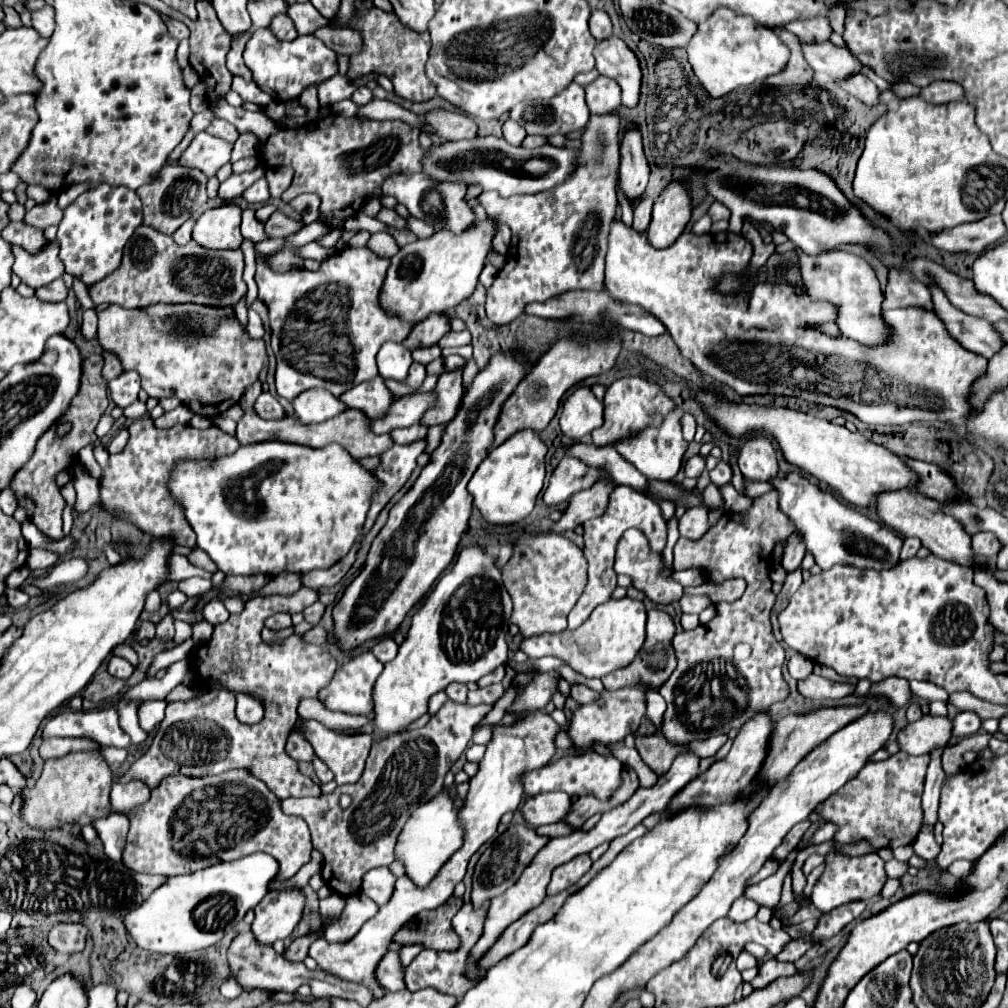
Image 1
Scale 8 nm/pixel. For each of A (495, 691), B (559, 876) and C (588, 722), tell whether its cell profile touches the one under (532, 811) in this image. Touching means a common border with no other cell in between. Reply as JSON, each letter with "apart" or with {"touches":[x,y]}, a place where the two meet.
{"A":"apart","B":"apart","C":"apart"}

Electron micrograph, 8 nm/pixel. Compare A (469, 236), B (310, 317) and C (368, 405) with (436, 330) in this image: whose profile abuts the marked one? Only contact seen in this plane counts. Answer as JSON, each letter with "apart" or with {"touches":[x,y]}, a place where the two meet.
{"A":{"touches":[429,314]},"B":{"touches":[408,333]},"C":"apart"}

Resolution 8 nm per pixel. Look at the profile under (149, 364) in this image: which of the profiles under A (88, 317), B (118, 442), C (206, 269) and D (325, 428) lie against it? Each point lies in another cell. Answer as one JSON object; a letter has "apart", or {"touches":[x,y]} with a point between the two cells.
{"A":{"touches":[96,325]},"B":"apart","C":{"touches":[170,303]},"D":{"touches":[246,389]}}

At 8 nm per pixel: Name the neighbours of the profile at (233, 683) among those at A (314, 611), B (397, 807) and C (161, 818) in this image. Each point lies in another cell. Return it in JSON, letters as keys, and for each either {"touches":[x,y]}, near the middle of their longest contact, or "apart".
{"A":{"touches":[309,605]},"B":{"touches":[300,796]},"C":{"touches":[222,773]}}

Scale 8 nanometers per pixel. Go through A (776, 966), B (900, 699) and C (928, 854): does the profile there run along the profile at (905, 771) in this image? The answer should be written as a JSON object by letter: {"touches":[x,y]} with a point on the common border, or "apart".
{"A":"apart","B":"apart","C":{"touches":[916,835]}}

